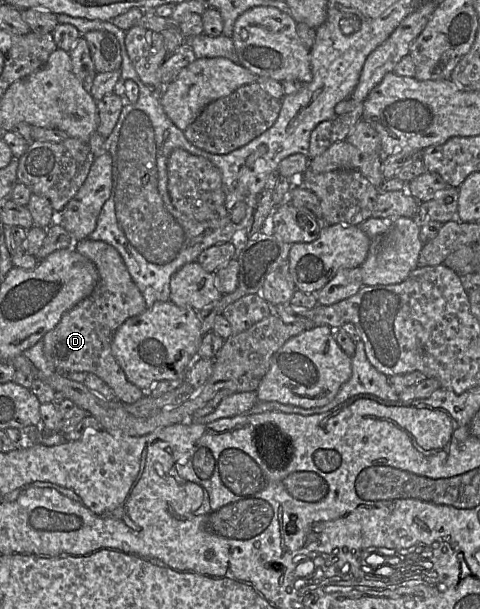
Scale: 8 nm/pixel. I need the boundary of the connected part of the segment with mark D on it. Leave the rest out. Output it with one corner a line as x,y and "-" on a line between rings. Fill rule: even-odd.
89,239
74,243
73,248
95,264
99,280
93,292
64,313
59,323
44,335
44,354
57,371
94,373
114,390
117,400
123,404
135,403
147,391
127,379
112,354
112,340
125,320
147,309
145,299
116,248
106,242

